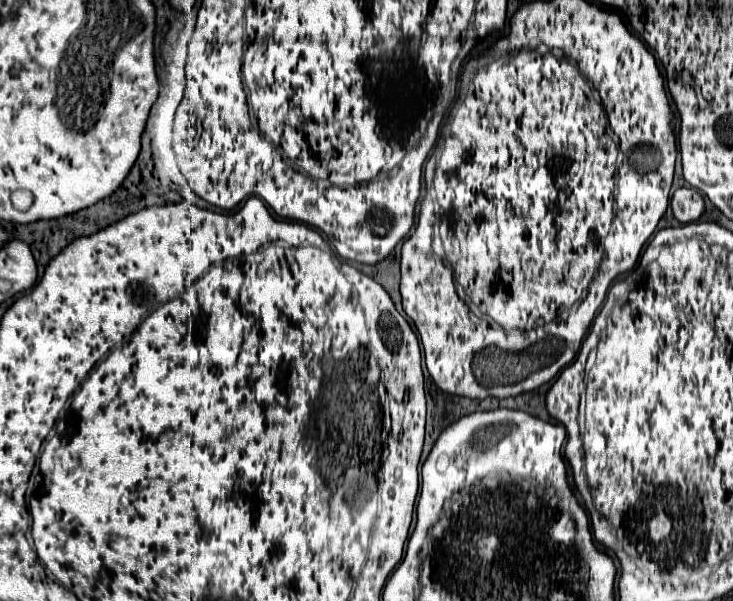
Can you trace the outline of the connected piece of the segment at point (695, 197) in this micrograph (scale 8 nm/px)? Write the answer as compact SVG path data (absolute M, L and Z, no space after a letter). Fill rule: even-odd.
M678 189L672 195L672 213L680 223L690 223L700 219L704 213L704 199L696 189Z

